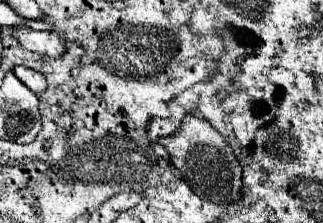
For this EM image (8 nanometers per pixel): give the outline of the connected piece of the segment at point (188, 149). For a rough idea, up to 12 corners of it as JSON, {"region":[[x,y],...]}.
{"region":[[204,118],[158,138],[202,198],[240,198],[242,168]]}

